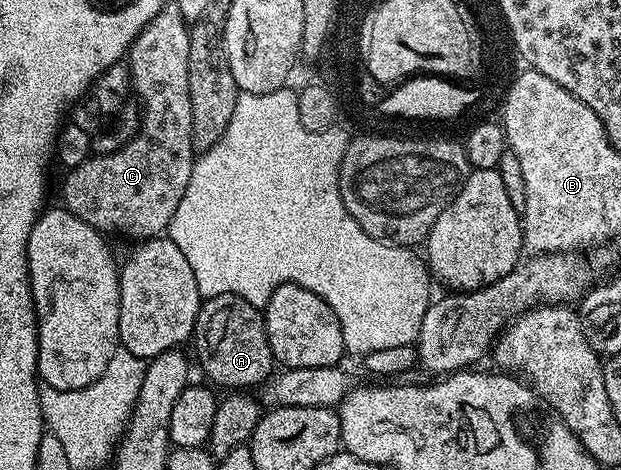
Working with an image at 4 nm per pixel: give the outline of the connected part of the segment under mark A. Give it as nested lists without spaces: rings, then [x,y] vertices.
[[[224,294],[204,299],[193,338],[197,342],[196,365],[201,365],[210,383],[218,382],[230,386],[230,391],[241,392],[249,388],[245,386],[260,387],[274,373],[275,359],[267,340],[265,315],[258,307],[247,304],[243,296]]]

